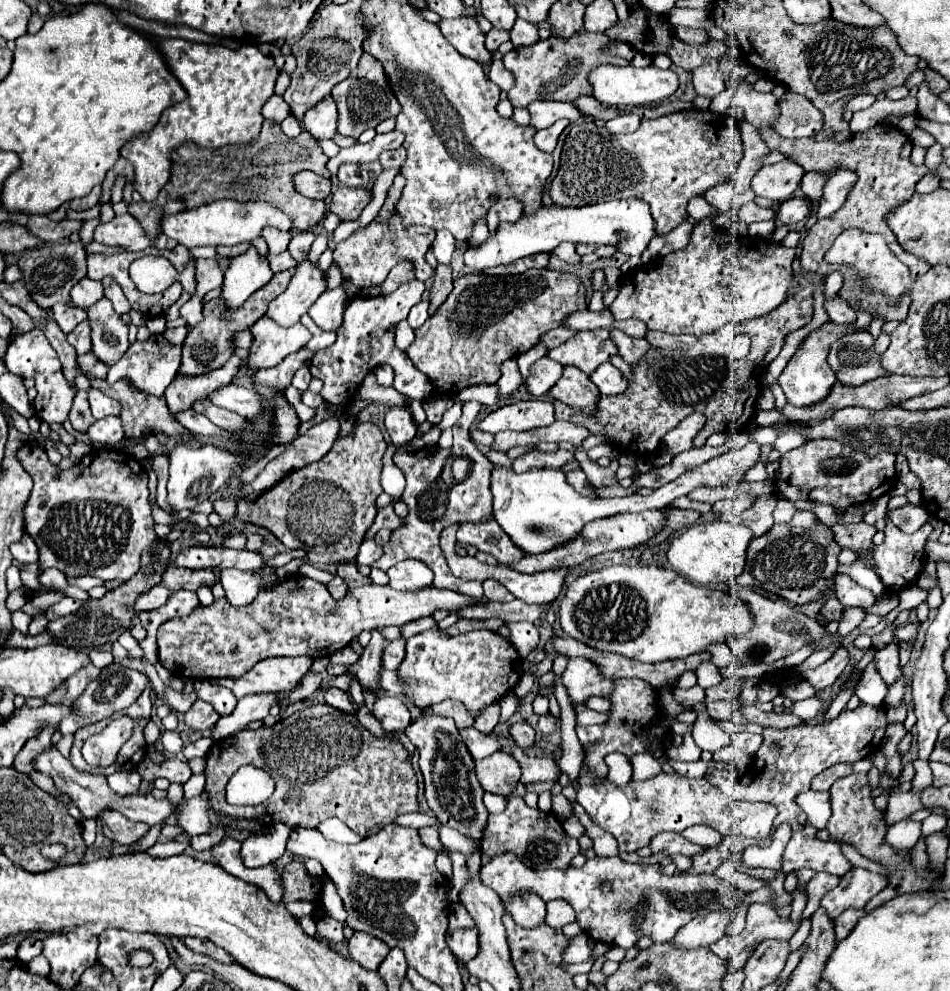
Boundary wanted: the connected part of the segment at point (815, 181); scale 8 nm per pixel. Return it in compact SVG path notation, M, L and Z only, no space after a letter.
M805 173L803 179L801 179L801 191L803 195L813 201L813 215L817 215L817 209L819 209L819 201L821 201L821 195L823 195L823 185L825 185L825 177L821 173Z

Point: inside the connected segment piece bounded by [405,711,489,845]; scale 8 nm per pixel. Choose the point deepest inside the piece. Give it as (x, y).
(452, 789)

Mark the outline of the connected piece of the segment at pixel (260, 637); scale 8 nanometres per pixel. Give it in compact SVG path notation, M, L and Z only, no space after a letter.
M297 573L273 587L261 589L255 601L245 607L235 607L221 597L207 607L197 605L191 615L161 623L157 629L159 661L175 677L243 677L255 663L267 657L329 657L349 645L351 639L365 629L371 631L385 625L401 627L421 617L429 617L437 609L455 613L475 603L475 597L437 589L433 585L419 591L397 591L377 583L353 587L341 601L335 601L323 583Z

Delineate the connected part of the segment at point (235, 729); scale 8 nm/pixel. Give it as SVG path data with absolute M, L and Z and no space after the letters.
M269 693L247 695L247 697L239 699L235 711L227 717L221 717L215 723L211 739L221 741L221 739L227 739L227 737L235 737L243 729L247 729L247 725L251 721L259 721L259 719L267 717L273 703L275 703L275 695L269 695Z

